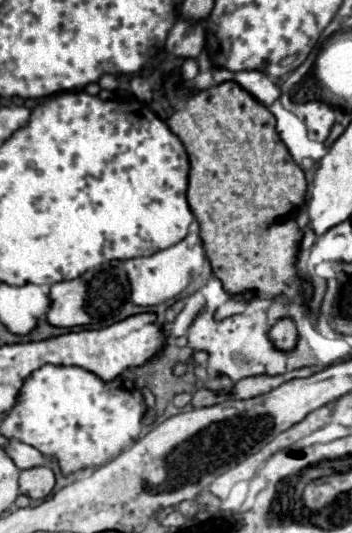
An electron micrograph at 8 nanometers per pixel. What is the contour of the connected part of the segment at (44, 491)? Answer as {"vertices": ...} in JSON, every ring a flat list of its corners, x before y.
{"vertices":[[47,466,23,470,21,478,19,478,19,488,21,488,21,494,25,494,33,500,43,500,55,488,55,474]]}

